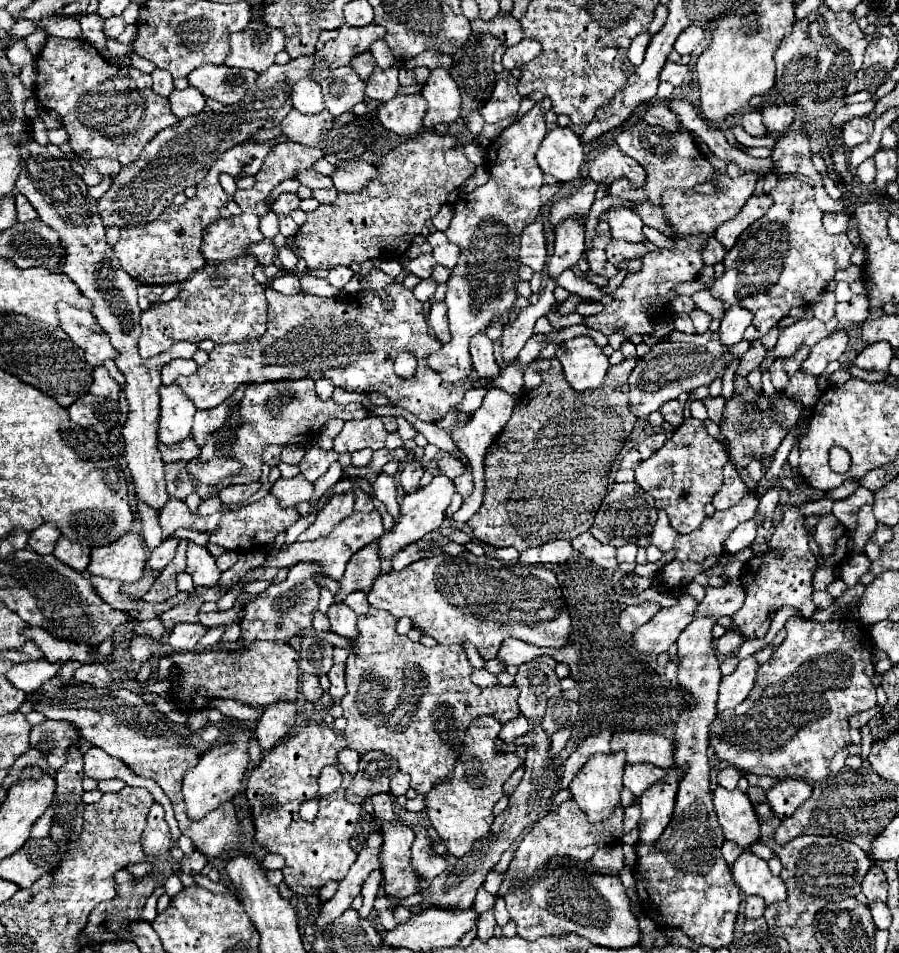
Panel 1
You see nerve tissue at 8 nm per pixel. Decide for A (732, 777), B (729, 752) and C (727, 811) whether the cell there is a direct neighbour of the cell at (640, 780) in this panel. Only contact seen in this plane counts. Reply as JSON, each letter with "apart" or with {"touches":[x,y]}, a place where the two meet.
{"A":"apart","B":"apart","C":"apart"}

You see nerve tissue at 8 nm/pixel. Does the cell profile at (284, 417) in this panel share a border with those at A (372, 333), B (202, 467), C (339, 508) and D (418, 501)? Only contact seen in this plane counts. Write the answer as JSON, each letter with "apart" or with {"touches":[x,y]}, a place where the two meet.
{"A":{"touches":[282,379]},"B":{"touches":[233,474]},"C":"apart","D":"apart"}

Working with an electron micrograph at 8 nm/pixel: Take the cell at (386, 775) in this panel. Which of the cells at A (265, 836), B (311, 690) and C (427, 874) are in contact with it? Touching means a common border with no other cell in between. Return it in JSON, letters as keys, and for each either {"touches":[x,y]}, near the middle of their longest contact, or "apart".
{"A":{"touches":[345,796]},"B":"apart","C":"apart"}

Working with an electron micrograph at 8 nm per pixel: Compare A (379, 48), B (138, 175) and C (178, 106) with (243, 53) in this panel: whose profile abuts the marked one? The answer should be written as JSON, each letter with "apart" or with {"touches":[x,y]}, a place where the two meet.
{"A":"apart","B":{"touches":[267,68]},"C":"apart"}

